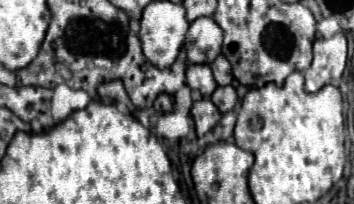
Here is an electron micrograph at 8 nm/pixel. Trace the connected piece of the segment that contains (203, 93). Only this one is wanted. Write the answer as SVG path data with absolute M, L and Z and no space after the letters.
M198 64L198 66L188 66L186 72L186 84L192 88L192 100L204 100L210 98L212 92L216 90L216 80L212 76L212 70L208 64Z

